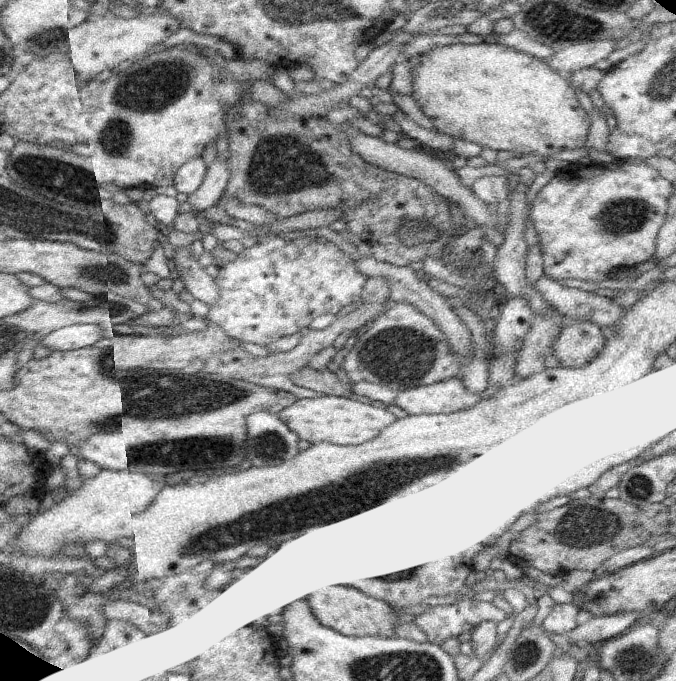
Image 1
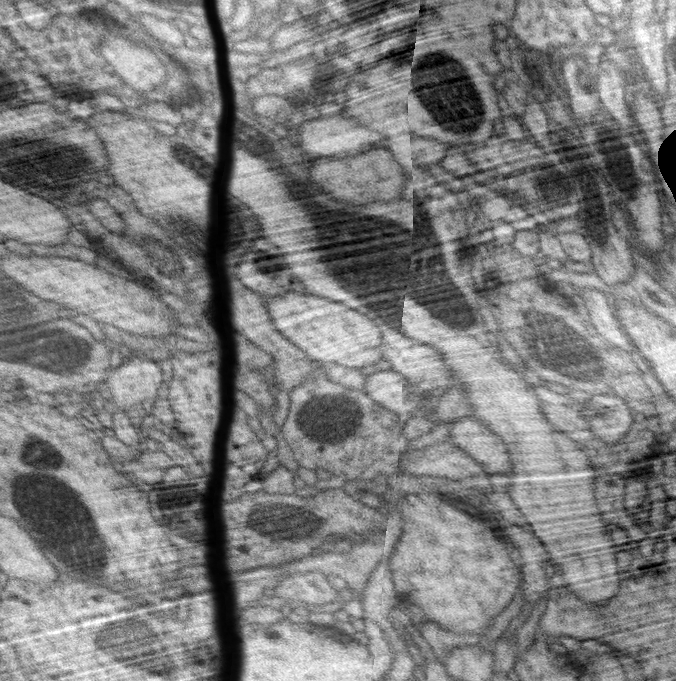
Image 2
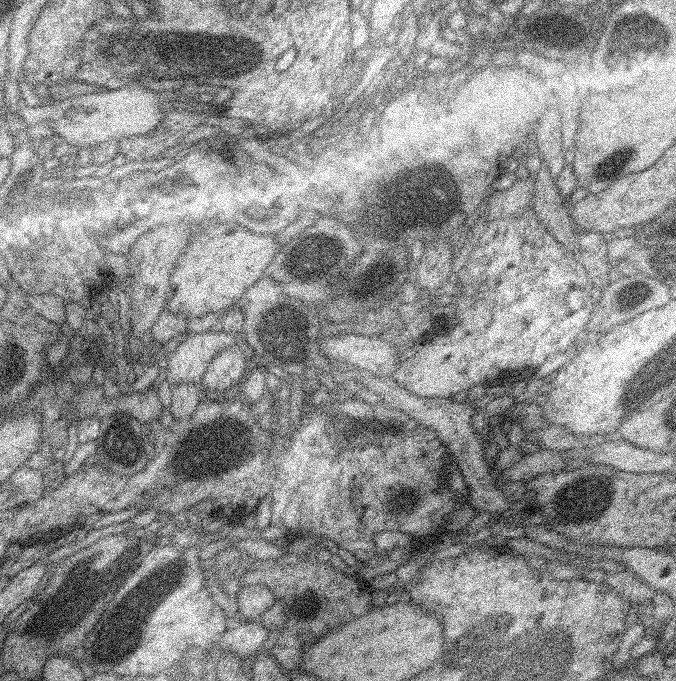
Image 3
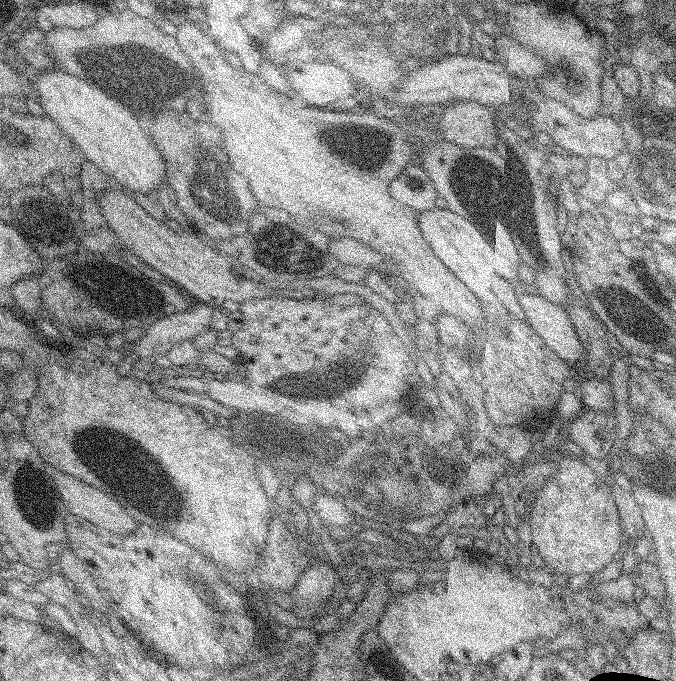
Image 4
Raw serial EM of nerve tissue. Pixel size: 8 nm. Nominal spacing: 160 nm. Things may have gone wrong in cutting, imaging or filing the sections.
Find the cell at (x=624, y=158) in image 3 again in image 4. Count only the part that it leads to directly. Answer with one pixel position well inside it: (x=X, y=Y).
(x=107, y=133)

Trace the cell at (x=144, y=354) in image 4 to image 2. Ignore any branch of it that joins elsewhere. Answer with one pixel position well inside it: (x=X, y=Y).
(x=138, y=378)

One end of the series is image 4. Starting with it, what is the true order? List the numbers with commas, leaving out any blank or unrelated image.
4, 2, 1, 3

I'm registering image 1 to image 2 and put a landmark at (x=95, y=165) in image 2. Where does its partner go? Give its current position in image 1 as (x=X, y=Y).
(x=34, y=372)

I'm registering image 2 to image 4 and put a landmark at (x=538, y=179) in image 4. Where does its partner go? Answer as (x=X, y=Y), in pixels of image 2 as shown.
(x=443, y=221)

